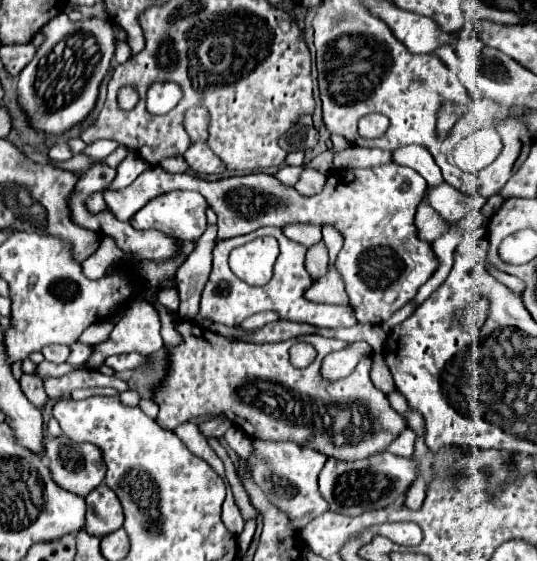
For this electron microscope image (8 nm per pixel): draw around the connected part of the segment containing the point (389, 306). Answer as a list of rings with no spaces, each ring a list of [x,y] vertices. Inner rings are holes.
[[[394,162],[374,169],[336,169],[328,175],[322,193],[312,197],[300,195],[294,187],[278,183],[278,179],[268,173],[204,181],[188,173],[170,175],[160,165],[152,165],[126,189],[106,191],[104,201],[112,215],[120,221],[128,221],[142,205],[162,193],[192,189],[204,195],[208,207],[218,215],[218,239],[246,235],[268,225],[280,229],[292,223],[332,225],[344,237],[344,249],[336,259],[336,267],[346,283],[350,307],[354,307],[354,315],[360,323],[382,325],[394,311],[406,305],[416,295],[418,287],[438,269],[432,245],[418,237],[414,225],[416,208],[426,188],[426,181],[414,169],[394,165]]]

